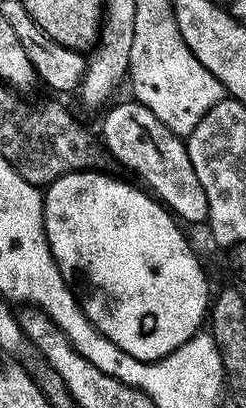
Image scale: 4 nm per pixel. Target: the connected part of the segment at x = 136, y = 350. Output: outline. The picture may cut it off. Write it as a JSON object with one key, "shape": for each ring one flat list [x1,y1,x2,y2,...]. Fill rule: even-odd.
{"shape":[[103,171,67,172,46,186,43,231,46,248,55,256,63,278,81,298,89,320,100,326,121,351,140,359,158,359,167,357,204,328,209,313,207,273,183,234,184,226,162,201,139,189,106,177]]}

